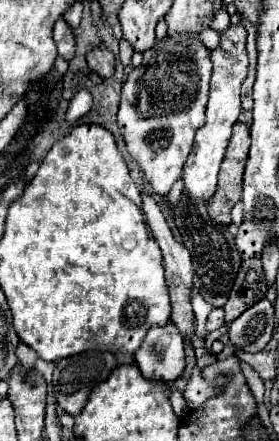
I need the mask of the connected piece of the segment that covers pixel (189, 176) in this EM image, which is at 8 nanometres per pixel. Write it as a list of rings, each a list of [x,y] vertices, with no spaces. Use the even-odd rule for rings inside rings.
[[[230,23],[230,27],[220,33],[220,45],[210,53],[210,59],[214,63],[214,71],[212,71],[212,81],[210,81],[210,99],[206,105],[206,121],[196,131],[192,155],[184,163],[184,189],[194,199],[210,201],[210,197],[214,195],[216,175],[218,175],[220,163],[224,159],[230,135],[232,135],[232,125],[238,121],[238,115],[242,111],[240,85],[248,75],[246,35],[248,33],[240,23]]]

